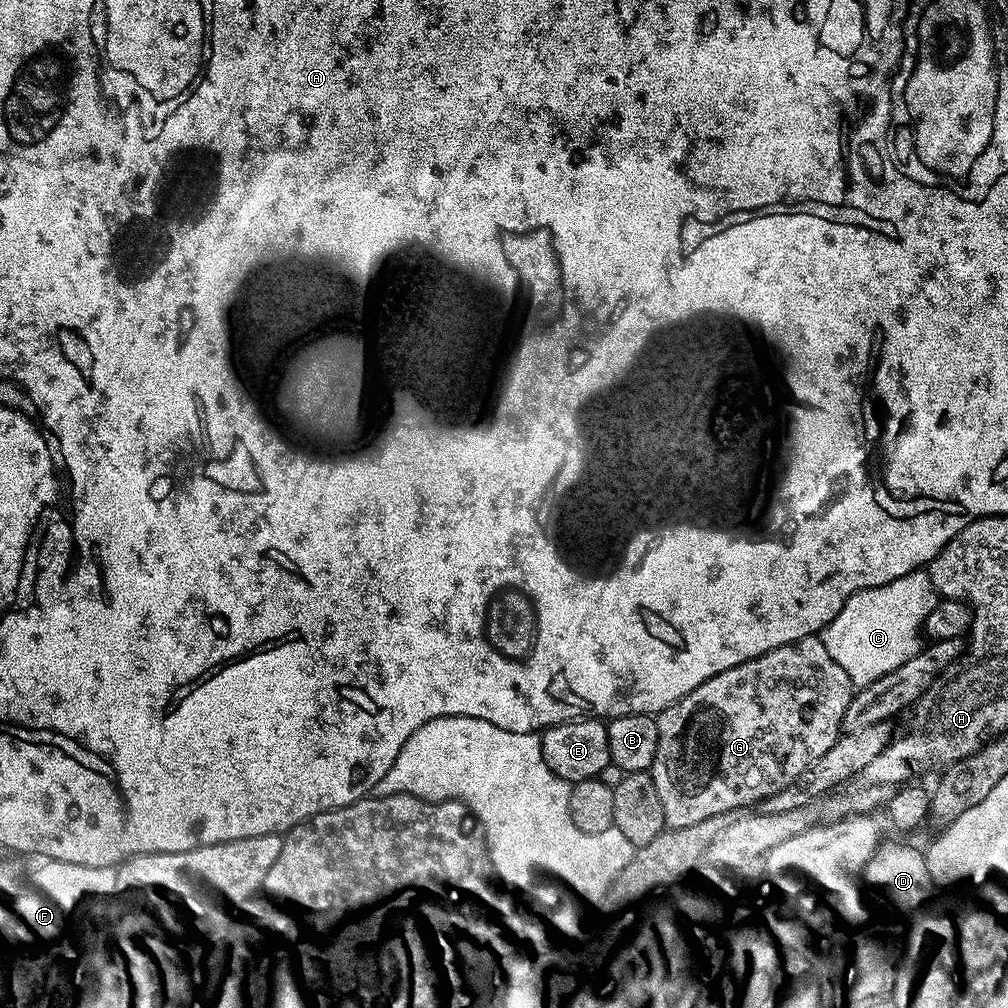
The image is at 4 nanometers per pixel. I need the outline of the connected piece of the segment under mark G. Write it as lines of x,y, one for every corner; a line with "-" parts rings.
819,635
778,646
750,662
714,674
656,716
658,754
650,769
667,827
694,826
714,814
740,812
778,794
806,770
842,735
846,706
854,695
852,679
830,658

